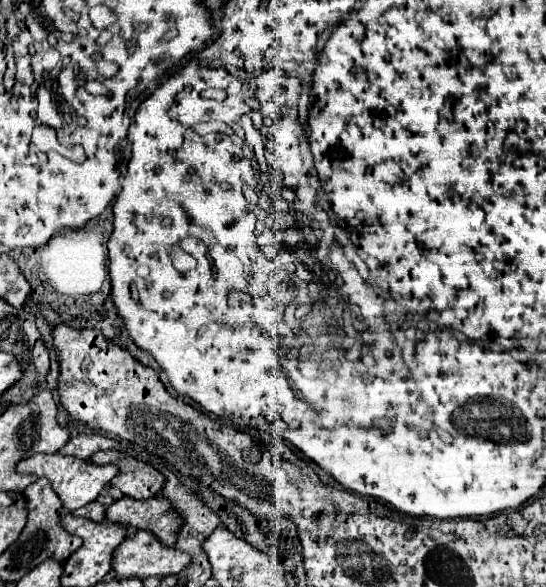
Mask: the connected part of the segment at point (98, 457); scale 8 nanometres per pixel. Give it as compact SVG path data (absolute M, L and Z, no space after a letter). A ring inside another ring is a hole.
M118 450L96 452L90 460L94 464L116 464L120 468L120 474L112 480L112 486L120 488L126 496L132 496L136 500L156 496L166 482L166 478L154 466Z

